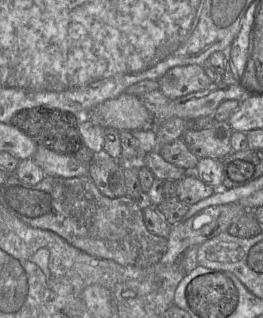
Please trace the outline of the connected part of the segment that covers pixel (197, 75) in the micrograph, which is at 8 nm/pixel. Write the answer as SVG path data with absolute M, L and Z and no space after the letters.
M200 65L173 67L157 81L158 90L170 100L204 90L212 83Z

